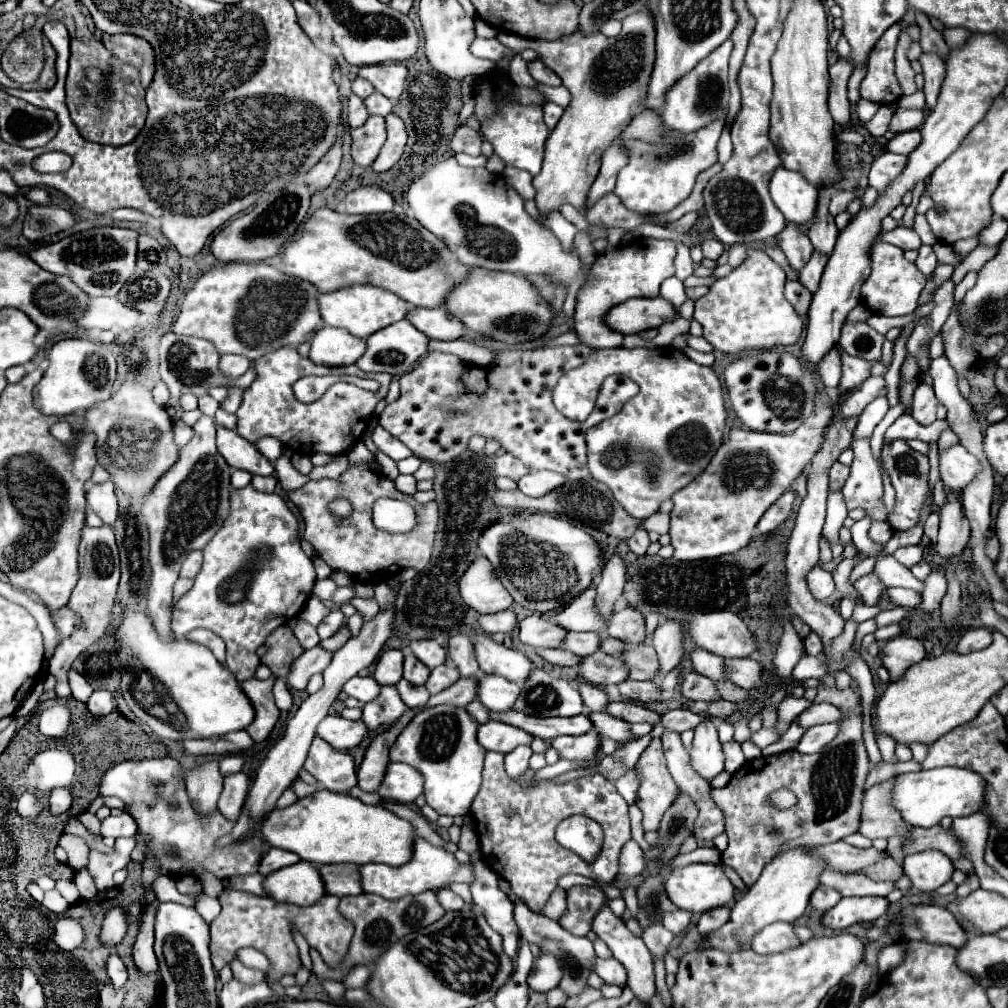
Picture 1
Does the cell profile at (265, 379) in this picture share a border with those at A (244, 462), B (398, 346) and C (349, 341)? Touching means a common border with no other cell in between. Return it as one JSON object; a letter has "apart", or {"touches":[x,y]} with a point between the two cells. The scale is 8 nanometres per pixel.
{"A":{"touches":[243,437]},"B":{"touches":[386,373]},"C":{"touches":[320,364]}}

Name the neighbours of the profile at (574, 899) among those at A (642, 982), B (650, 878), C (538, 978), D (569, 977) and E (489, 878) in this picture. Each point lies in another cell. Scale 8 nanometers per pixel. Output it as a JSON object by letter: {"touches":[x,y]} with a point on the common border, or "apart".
{"A":{"touches":[595,915]},"B":"apart","C":"apart","D":{"touches":[569,931]},"E":"apart"}

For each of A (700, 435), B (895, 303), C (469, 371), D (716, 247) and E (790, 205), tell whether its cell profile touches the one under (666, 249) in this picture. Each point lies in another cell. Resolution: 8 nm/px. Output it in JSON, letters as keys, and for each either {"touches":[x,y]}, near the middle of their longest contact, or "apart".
{"A":{"touches":[608,347]},"B":"apart","C":{"touches":[586,346]},"D":"apart","E":"apart"}

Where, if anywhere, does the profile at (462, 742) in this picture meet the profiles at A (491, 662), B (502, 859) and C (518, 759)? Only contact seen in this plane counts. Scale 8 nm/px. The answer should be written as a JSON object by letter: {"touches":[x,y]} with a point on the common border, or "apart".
{"A":"apart","B":{"touches":[480,784]},"C":"apart"}

